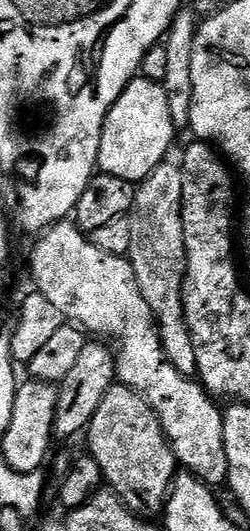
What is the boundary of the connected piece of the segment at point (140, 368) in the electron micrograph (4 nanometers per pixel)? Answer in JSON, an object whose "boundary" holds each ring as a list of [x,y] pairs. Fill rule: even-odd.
{"boundary":[[[62,221],[45,228],[36,236],[37,244],[29,255],[29,271],[33,274],[36,294],[47,297],[55,309],[70,324],[76,325],[81,331],[105,341],[117,339],[115,342],[115,358],[117,361],[117,379],[120,386],[130,387],[137,395],[147,401],[147,405],[155,413],[159,425],[168,439],[173,455],[178,464],[188,474],[194,475],[201,482],[209,484],[210,488],[224,484],[229,478],[229,462],[227,449],[223,445],[223,411],[216,407],[214,396],[210,395],[196,378],[179,373],[167,361],[161,345],[160,332],[155,324],[151,309],[143,301],[143,293],[135,281],[133,266],[124,255],[103,253],[93,244],[92,238],[86,232],[80,231],[72,221]]]}

